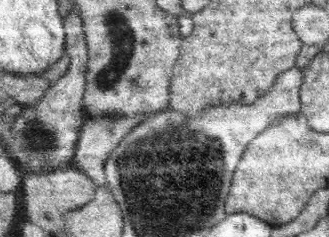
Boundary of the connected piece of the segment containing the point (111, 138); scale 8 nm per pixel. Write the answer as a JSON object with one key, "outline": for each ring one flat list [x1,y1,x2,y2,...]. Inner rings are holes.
{"outline":[[143,114,134,117,88,118,83,124,75,148,75,156,73,156,75,168,94,180,97,187,108,187,105,163,111,150,145,119,146,116]]}

